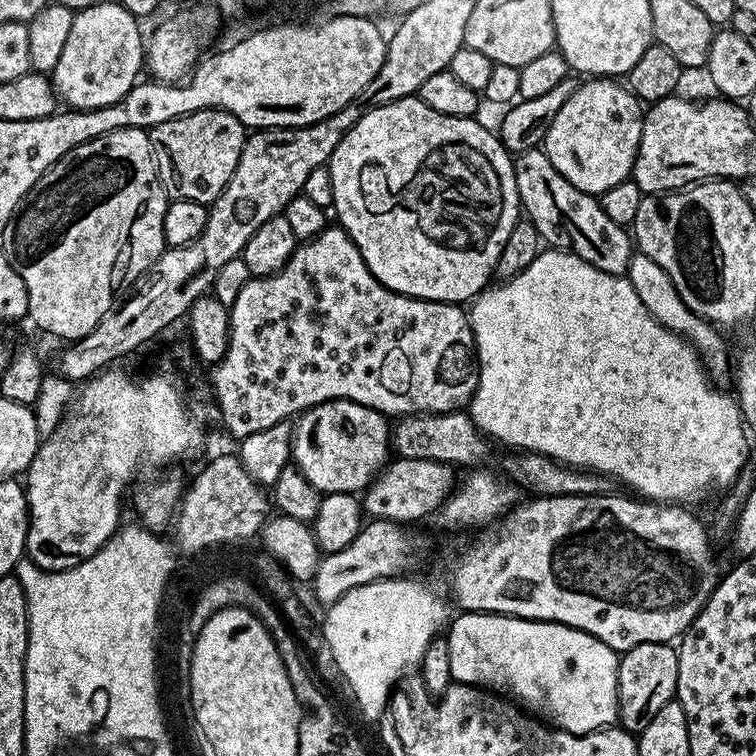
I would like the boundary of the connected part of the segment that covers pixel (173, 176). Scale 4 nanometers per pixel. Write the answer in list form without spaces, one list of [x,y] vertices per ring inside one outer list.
[[[203,108],[185,116],[175,116],[170,122],[162,122],[151,129],[150,135],[152,151],[156,157],[156,171],[169,197],[211,205],[222,194],[238,166],[238,158],[244,149],[246,129],[238,117],[222,108]]]

